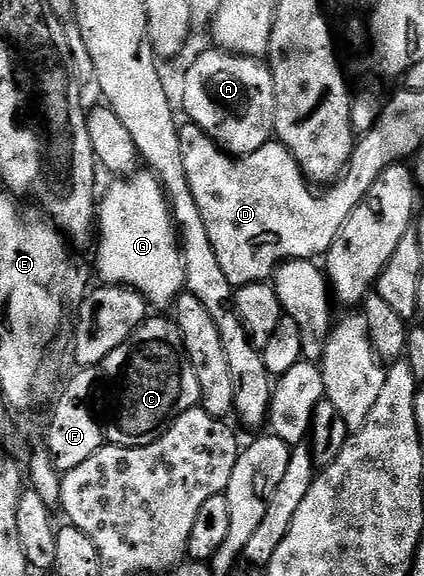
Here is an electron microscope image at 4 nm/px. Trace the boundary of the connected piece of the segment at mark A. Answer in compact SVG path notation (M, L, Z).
M217 46L211 49L211 52L200 53L186 68L186 77L182 80L185 119L200 126L223 152L247 156L271 143L274 136L276 98L272 74L261 59L236 56Z

